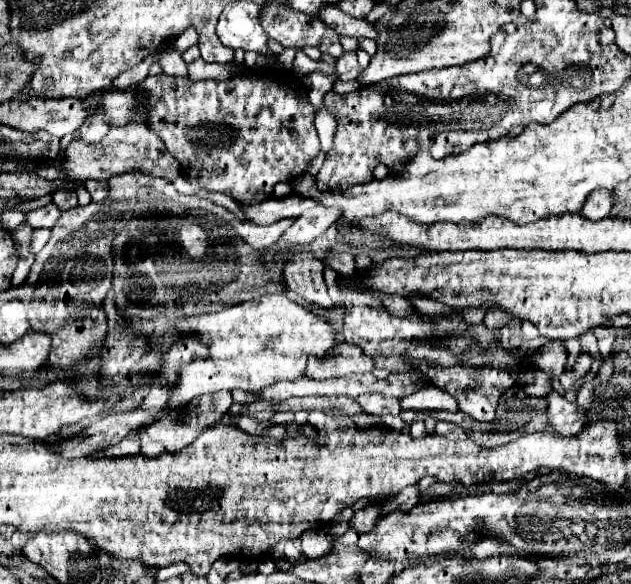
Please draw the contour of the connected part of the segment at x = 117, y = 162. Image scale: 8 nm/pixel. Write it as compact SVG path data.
M132 121L132 125L128 127L111 127L106 134L106 139L96 145L84 145L82 141L72 141L64 151L64 159L60 161L60 171L74 181L86 181L86 179L98 179L98 177L110 179L112 175L134 171L134 169L148 173L152 177L162 177L166 181L174 181L180 175L180 165L176 159L172 159L164 143L156 135L152 135L148 129L144 129L138 121Z

